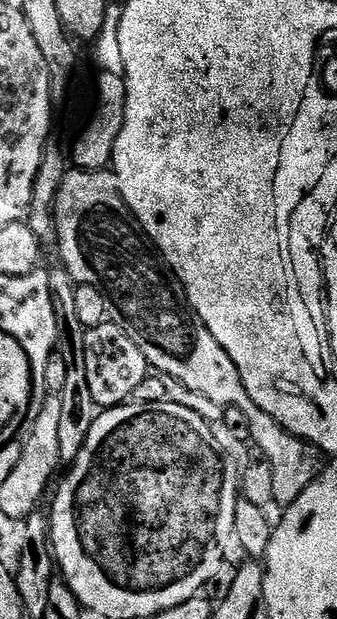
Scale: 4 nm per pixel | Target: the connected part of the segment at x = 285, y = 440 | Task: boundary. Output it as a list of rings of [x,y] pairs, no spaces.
[[[104,169],[69,170],[57,190],[54,210],[54,242],[56,241],[56,247],[60,250],[61,261],[59,262],[68,271],[72,282],[81,287],[98,289],[98,293],[102,293],[102,301],[106,301],[107,322],[118,325],[118,329],[122,329],[122,333],[126,333],[126,337],[130,337],[130,341],[134,341],[134,345],[142,349],[142,357],[146,357],[149,368],[155,369],[160,375],[168,375],[176,379],[186,389],[201,394],[202,397],[213,399],[225,408],[237,407],[242,411],[249,422],[251,442],[256,443],[257,449],[260,450],[257,452],[270,467],[271,502],[281,503],[281,508],[288,508],[316,478],[318,468],[321,466],[321,452],[304,439],[299,439],[297,435],[291,435],[281,423],[274,421],[274,417],[262,413],[262,409],[258,409],[258,405],[250,401],[242,385],[242,377],[234,361],[230,361],[226,349],[222,349],[222,345],[214,341],[212,334],[204,328],[199,319],[191,314],[183,315],[179,311],[181,300],[178,298],[178,284],[172,272],[161,262],[159,250],[153,247],[152,242],[125,205],[115,178]]]

